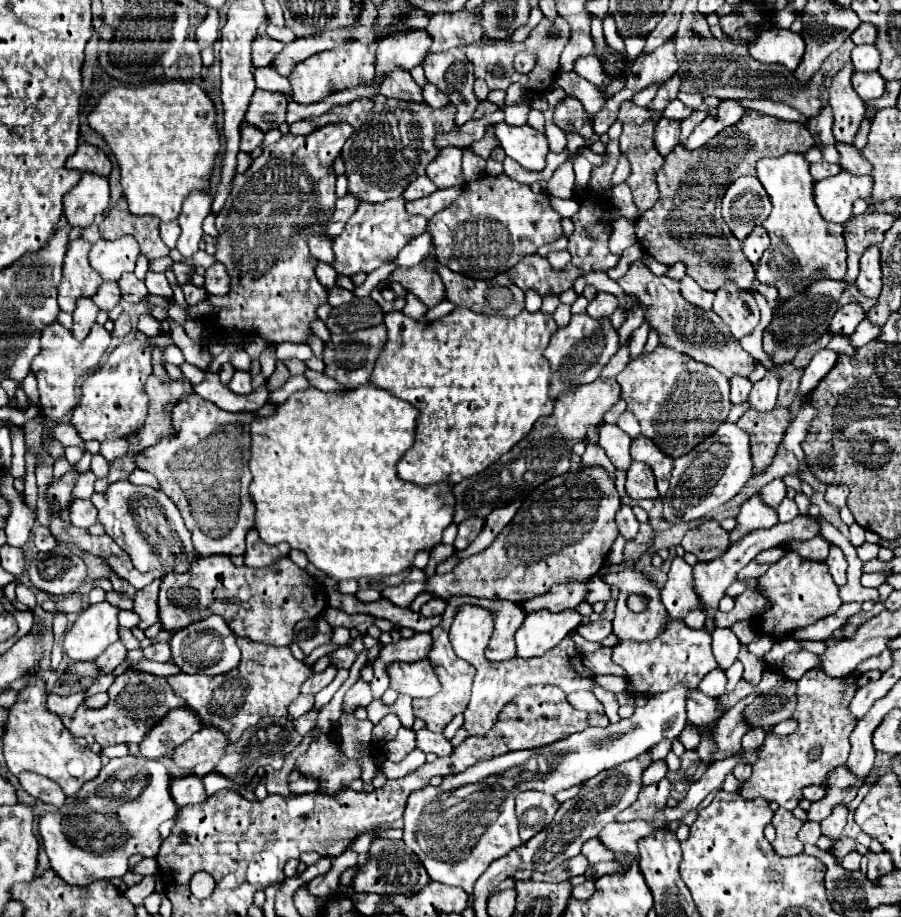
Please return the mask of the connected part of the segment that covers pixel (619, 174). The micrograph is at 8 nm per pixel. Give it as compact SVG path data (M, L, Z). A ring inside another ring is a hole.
M620 155L618 165L616 165L616 171L612 175L612 187L616 187L618 183L622 183L628 175L630 175L630 163L628 163L628 159L624 155Z

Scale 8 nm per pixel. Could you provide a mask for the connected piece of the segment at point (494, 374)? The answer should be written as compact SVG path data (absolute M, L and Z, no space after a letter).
M456 307L438 321L416 323L400 311L386 311L384 325L388 327L388 343L374 365L374 379L370 379L370 383L412 403L420 411L416 441L398 463L400 479L416 485L432 485L438 481L460 483L488 469L526 437L540 417L552 413L554 399L548 395L552 373L544 357L544 349L558 329L552 315L524 309L520 315L506 319Z

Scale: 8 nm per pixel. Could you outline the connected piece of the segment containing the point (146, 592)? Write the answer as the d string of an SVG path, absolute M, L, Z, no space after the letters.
M154 579L148 587L140 589L134 597L134 611L140 615L140 629L146 629L154 623L158 623L158 591L160 591L160 579Z

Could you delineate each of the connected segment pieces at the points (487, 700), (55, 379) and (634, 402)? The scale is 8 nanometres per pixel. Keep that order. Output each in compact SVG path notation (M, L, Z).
M576 629L570 631L570 635L564 637L564 639L558 643L558 647L550 649L550 651L548 651L546 655L542 655L542 657L522 659L522 657L516 655L516 657L512 657L512 659L508 659L508 661L502 661L502 663L494 663L494 661L486 661L486 659L478 661L478 667L476 667L478 673L476 673L474 687L472 687L472 699L470 699L470 703L468 703L466 711L464 711L464 725L462 725L462 729L466 729L468 735L486 735L486 733L496 725L500 711L518 695L518 691L522 691L522 687L528 687L528 685L556 685L556 687L560 687L564 693L572 693L572 691L578 691L578 689L598 689L598 687L600 687L598 675L592 673L592 671L584 665L584 659L576 653L576 645L574 645L574 641L572 641L572 633L576 633Z
M60 323L46 325L40 335L40 353L32 361L32 373L38 379L38 391L40 391L40 413L44 419L50 419L54 423L60 423L76 405L76 381L86 375L90 369L94 369L104 355L104 351L110 347L110 333L104 326L95 323L84 341L78 341L68 329L64 329Z
M658 345L652 353L642 351L638 359L628 363L616 381L622 387L622 399L628 405L626 409L640 421L642 435L650 437L674 459L692 451L706 435L712 435L732 407L728 399L728 377L712 365L694 361L690 355L670 351L664 345Z

